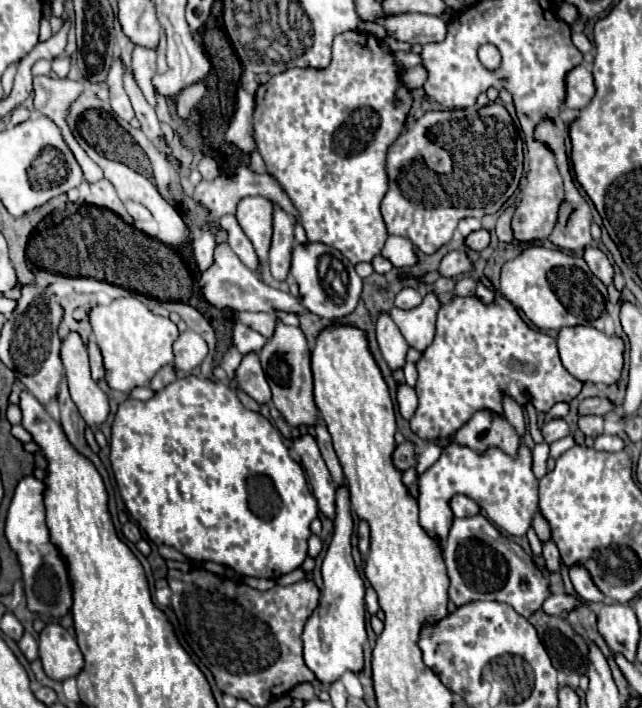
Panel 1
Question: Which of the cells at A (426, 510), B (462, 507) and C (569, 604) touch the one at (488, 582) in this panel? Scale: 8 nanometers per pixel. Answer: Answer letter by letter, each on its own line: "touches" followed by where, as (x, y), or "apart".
A: touches (448, 533)
B: touches (467, 516)
C: touches (546, 598)

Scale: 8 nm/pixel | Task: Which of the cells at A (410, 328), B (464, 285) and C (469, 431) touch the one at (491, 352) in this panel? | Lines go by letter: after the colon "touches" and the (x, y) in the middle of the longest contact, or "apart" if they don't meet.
A: touches (435, 328)
B: touches (462, 295)
C: touches (473, 416)

